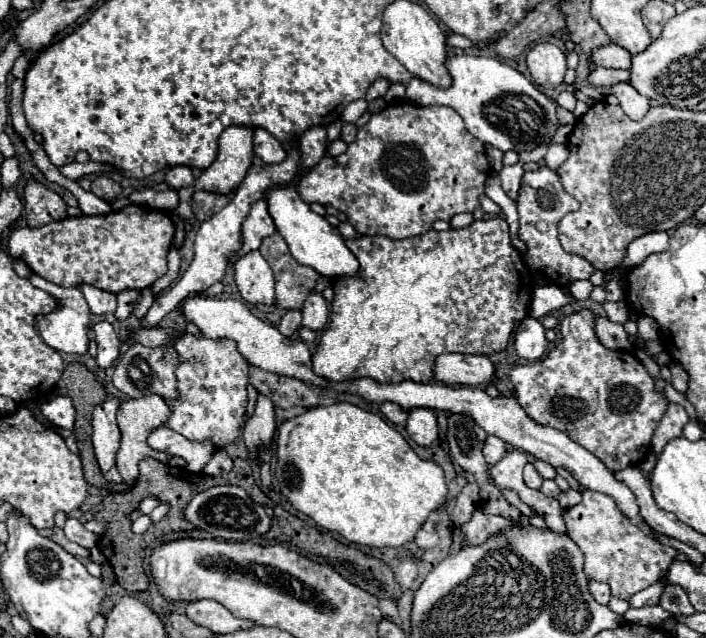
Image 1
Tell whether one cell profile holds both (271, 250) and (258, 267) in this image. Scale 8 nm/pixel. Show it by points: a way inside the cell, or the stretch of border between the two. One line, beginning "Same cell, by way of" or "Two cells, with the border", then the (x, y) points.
Two cells, with the border (259, 250), (260, 254), (270, 265), (275, 276), (275, 304)

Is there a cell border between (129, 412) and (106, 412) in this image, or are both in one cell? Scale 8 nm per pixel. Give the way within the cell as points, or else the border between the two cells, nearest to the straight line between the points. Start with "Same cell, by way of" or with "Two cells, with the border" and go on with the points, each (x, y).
Two cells, with the border (115, 465), (121, 442), (117, 413), (123, 398)

